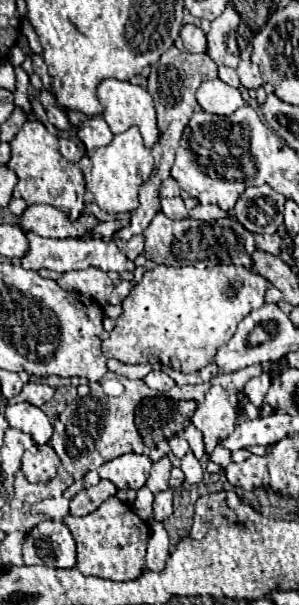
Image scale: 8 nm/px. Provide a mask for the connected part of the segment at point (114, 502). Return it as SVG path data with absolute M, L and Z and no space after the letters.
M110 496L100 504L92 514L74 518L66 516L64 524L70 528L76 548L78 548L78 564L76 568L84 576L100 576L112 582L128 582L142 576L144 556L148 544L148 524L138 518L124 502L116 496Z

